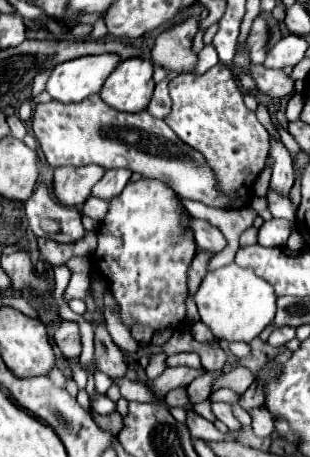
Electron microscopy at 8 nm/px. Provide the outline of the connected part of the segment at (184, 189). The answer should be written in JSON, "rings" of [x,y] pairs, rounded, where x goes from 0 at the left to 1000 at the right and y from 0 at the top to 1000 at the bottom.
{"rings":[[[319,208],[281,212],[261,225],[126,225],[113,230],[100,278],[113,304],[145,335],[165,365],[203,361],[326,361],[332,370],[423,370],[481,392],[513,392],[545,405],[584,435],[648,440],[694,457],[745,457],[732,422],[706,422],[694,405],[694,379],[668,370],[668,352],[648,335],[577,309],[565,287],[519,260],[487,256],[474,243],[390,247],[358,239]]]}

